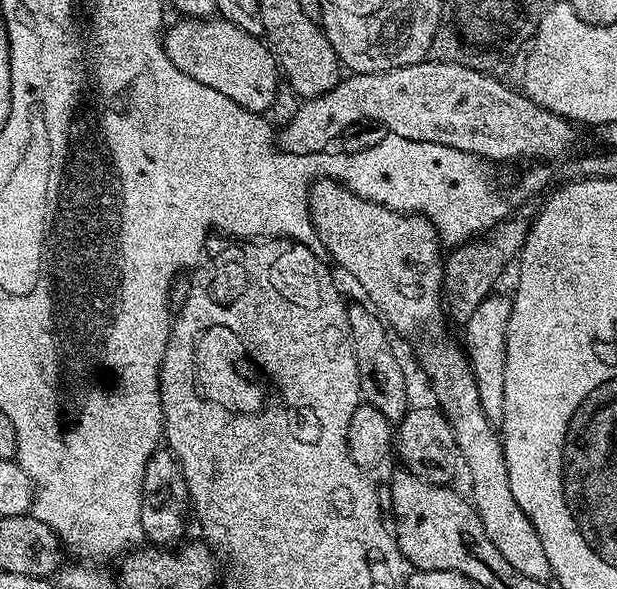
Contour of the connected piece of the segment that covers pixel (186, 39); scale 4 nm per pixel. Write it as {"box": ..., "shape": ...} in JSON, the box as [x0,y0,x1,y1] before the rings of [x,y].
{"box":[163,16,277,108],"shape":[[[183,16],[166,27],[163,34],[163,47],[167,55],[185,76],[193,76],[201,84],[221,92],[221,96],[229,96],[241,108],[249,106],[267,106],[273,104],[277,92],[275,86],[275,71],[272,70],[271,58],[267,57],[259,43],[251,37],[240,33],[237,24],[227,22],[224,18],[193,18]]]}

